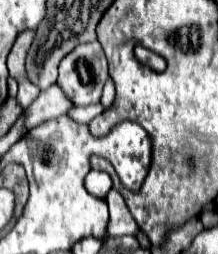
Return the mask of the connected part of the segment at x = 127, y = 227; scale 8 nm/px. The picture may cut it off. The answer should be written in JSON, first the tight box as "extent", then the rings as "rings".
{"extent":[106,188,138,238],"rings":[[[112,188],[110,193],[106,195],[108,207],[110,207],[110,227],[107,229],[107,238],[120,237],[120,235],[136,235],[138,233],[138,225],[134,221],[134,217],[130,215],[122,195]]]}

